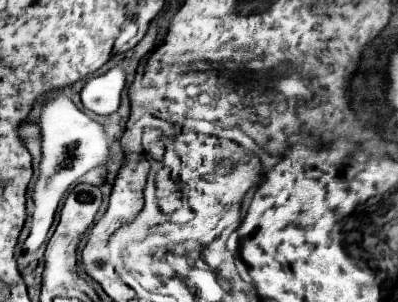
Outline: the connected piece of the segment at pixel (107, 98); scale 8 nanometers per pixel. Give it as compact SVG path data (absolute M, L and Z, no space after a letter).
M111 68L109 72L91 78L83 86L81 102L87 110L107 116L117 112L123 88L125 88L125 72L121 68Z

